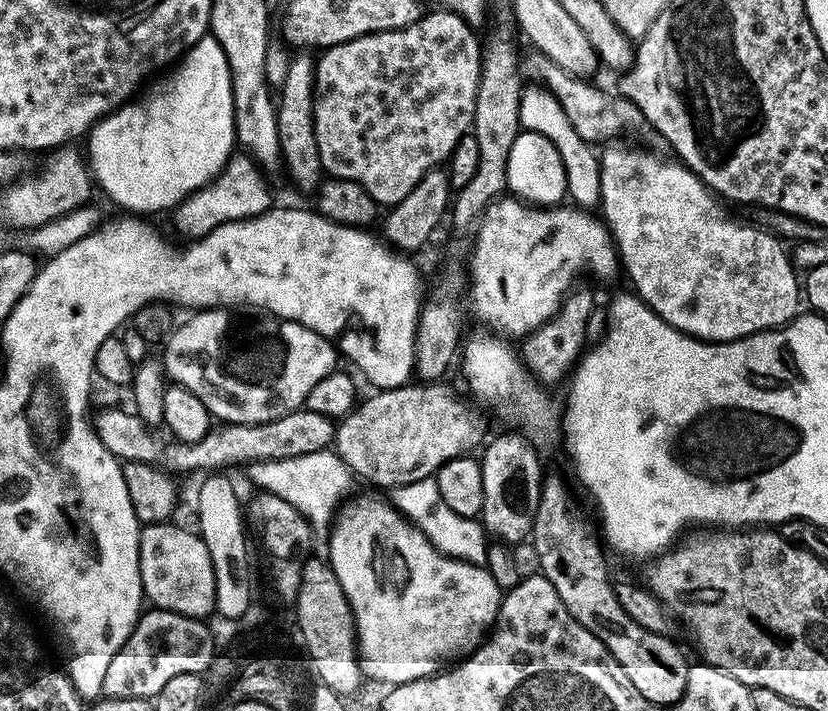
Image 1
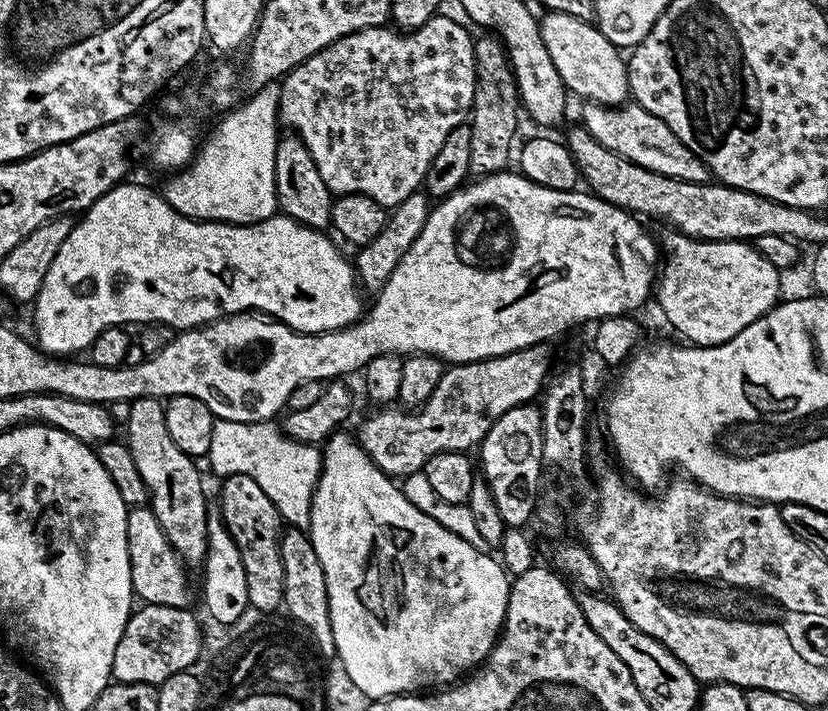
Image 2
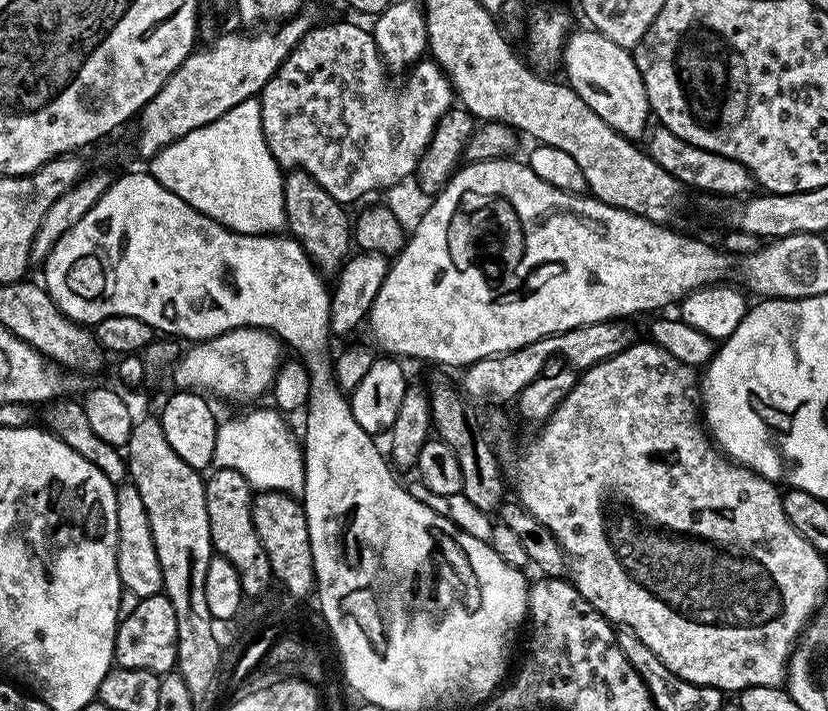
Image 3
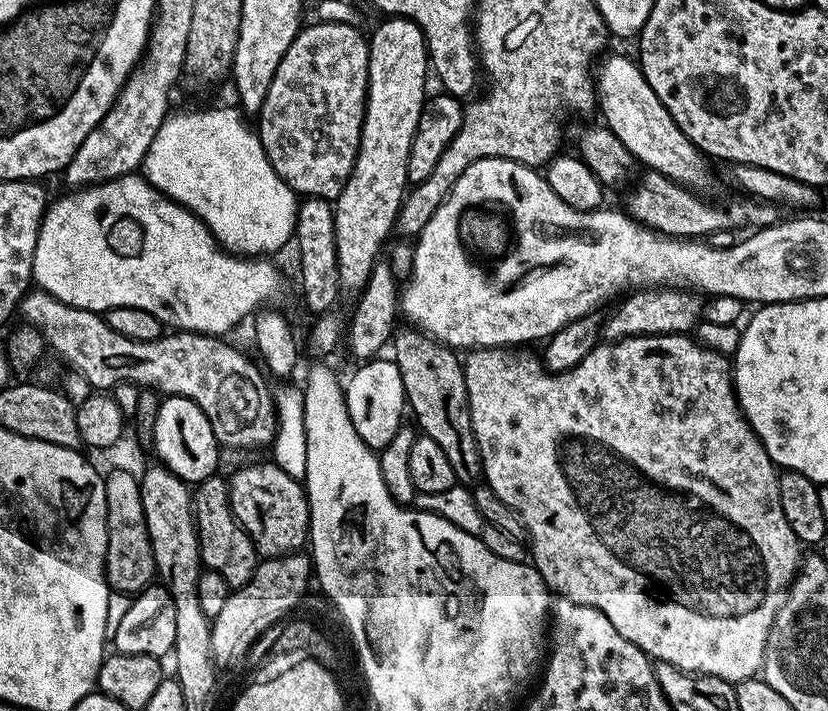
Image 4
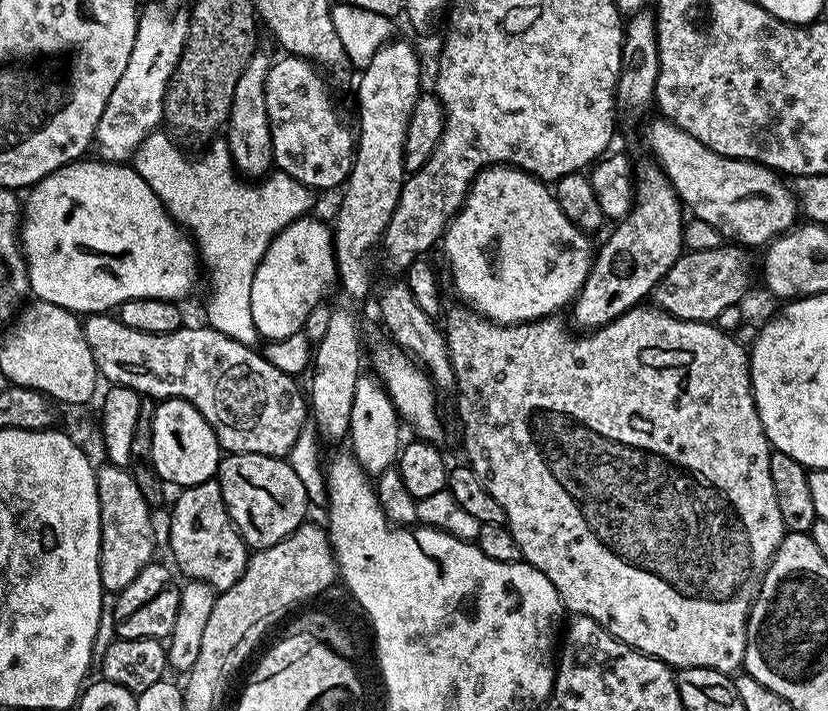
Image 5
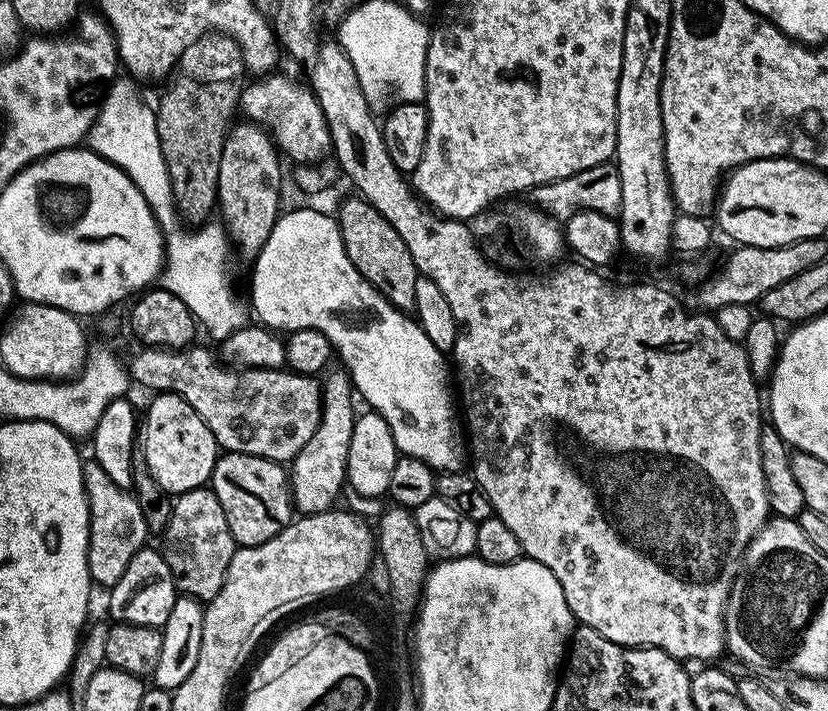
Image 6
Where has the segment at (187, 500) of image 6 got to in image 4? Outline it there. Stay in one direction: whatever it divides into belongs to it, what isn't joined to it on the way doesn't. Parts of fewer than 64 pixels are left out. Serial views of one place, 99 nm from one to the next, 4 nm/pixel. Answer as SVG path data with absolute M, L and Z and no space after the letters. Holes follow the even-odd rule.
M220 474L207 476L195 485L192 503L196 514L196 533L200 543L200 562L207 571L222 574L226 578L229 589L235 590L246 586L254 574L258 563L258 553L254 542L246 534L246 530L236 521L232 512L232 503L228 493L229 481Z

